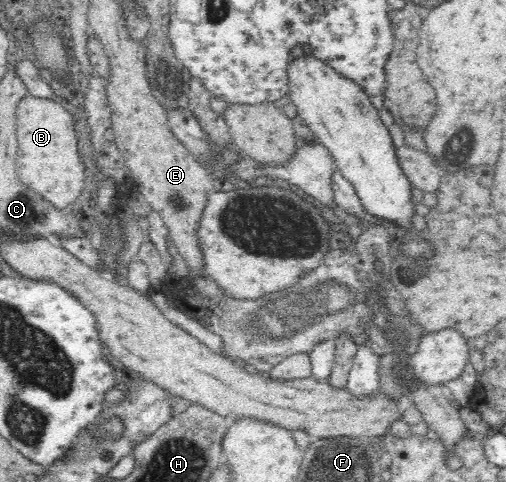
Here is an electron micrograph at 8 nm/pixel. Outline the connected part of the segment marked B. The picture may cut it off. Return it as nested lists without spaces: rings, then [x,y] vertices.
[[[25,97],[17,105],[17,139],[21,155],[17,159],[17,173],[21,181],[59,209],[75,203],[85,187],[85,181],[75,173],[79,171],[81,159],[73,115],[61,103],[51,99]]]

